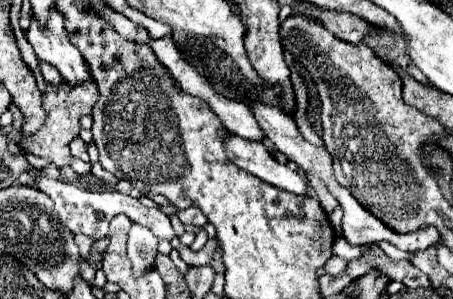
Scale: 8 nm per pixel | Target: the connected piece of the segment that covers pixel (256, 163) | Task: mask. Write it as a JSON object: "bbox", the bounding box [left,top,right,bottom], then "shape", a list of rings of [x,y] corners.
{"bbox":[223,132,309,196],"shape":[[[231,132],[223,138],[227,146],[227,156],[233,164],[243,168],[245,172],[277,186],[287,192],[293,192],[297,196],[309,196],[309,186],[301,174],[287,168],[285,164],[277,162],[271,152],[263,146],[263,142],[249,142],[241,140],[239,136],[233,136]]]}

